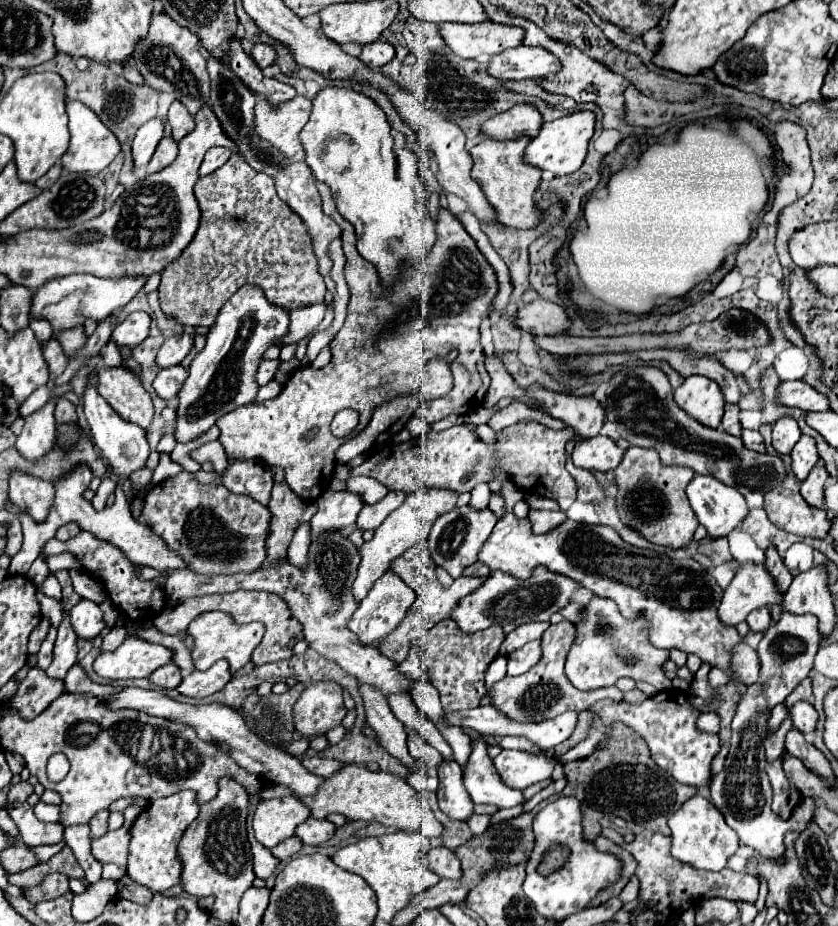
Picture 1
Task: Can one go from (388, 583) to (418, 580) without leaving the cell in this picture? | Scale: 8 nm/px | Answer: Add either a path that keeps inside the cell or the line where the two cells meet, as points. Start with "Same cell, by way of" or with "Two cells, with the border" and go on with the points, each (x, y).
Two cells, with the border (401, 622), (412, 608), (415, 601), (415, 593), (400, 576), (393, 572), (392, 568), (389, 568)

